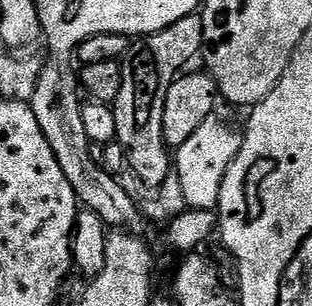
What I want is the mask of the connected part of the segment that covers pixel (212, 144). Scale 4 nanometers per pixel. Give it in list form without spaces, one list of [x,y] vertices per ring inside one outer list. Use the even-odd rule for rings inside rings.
[[[215,114],[204,120],[198,131],[175,153],[174,168],[189,209],[215,211],[219,207],[222,180],[241,150],[243,135],[228,126],[220,117],[221,115]]]

